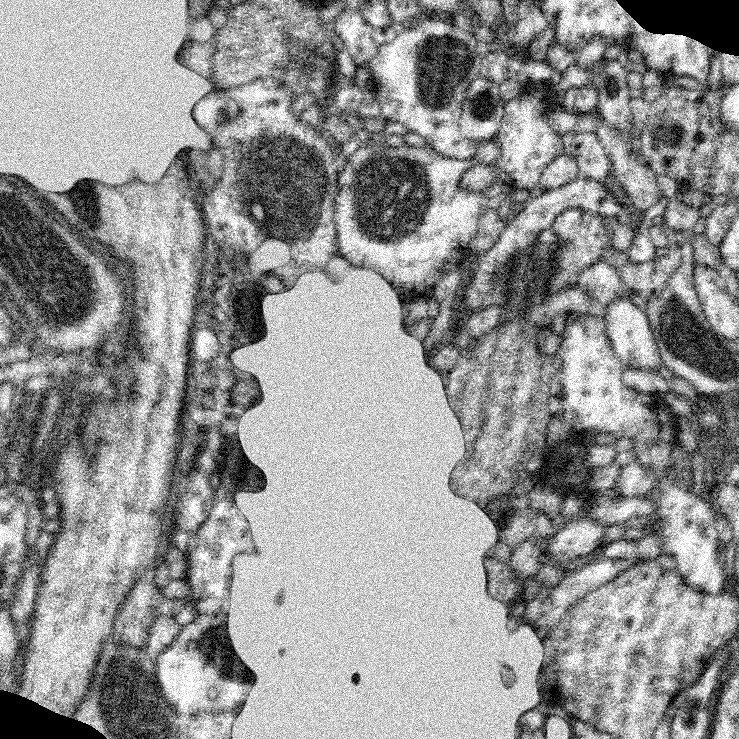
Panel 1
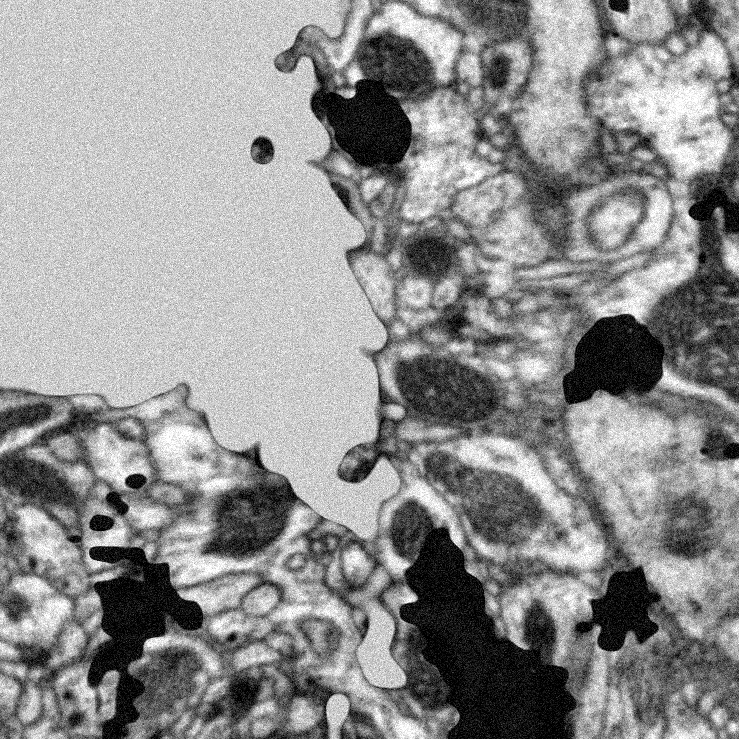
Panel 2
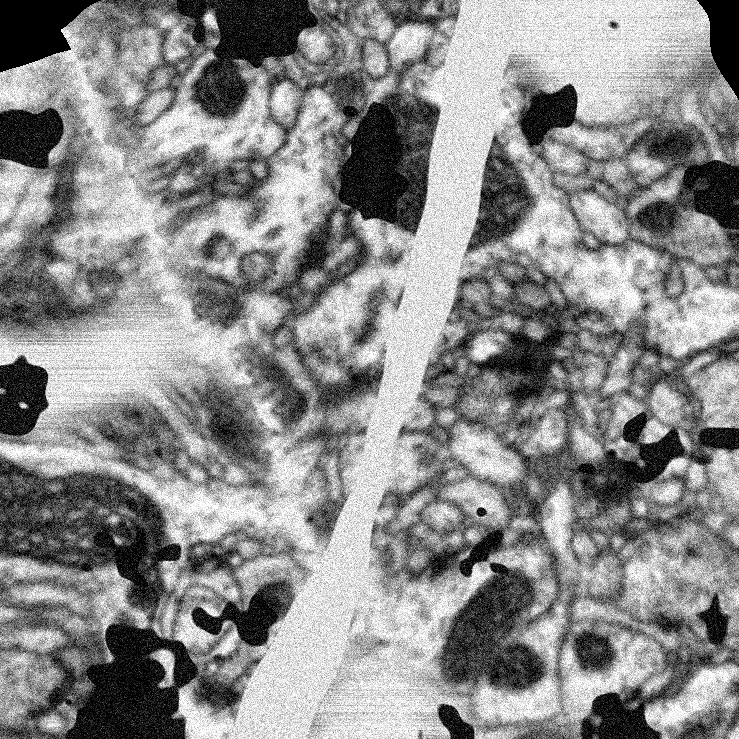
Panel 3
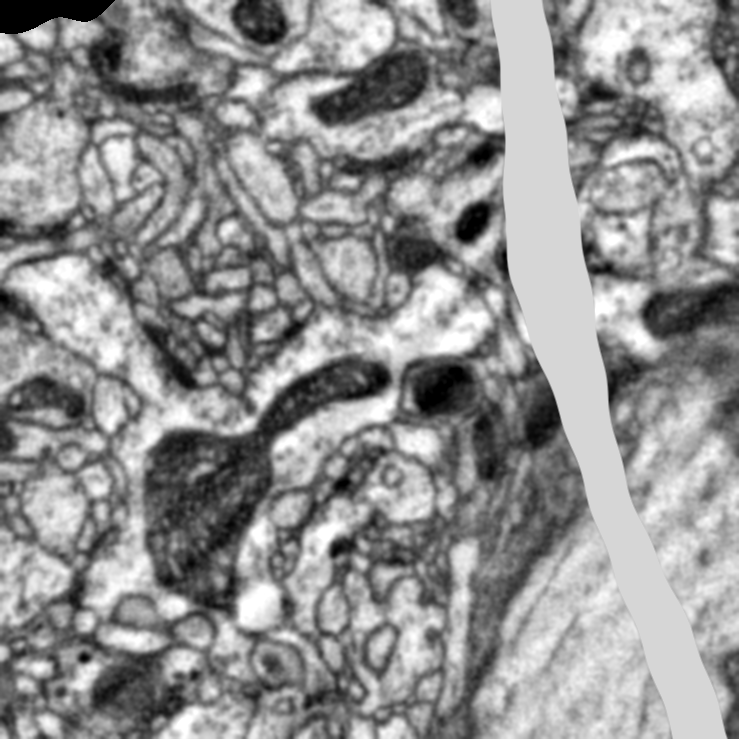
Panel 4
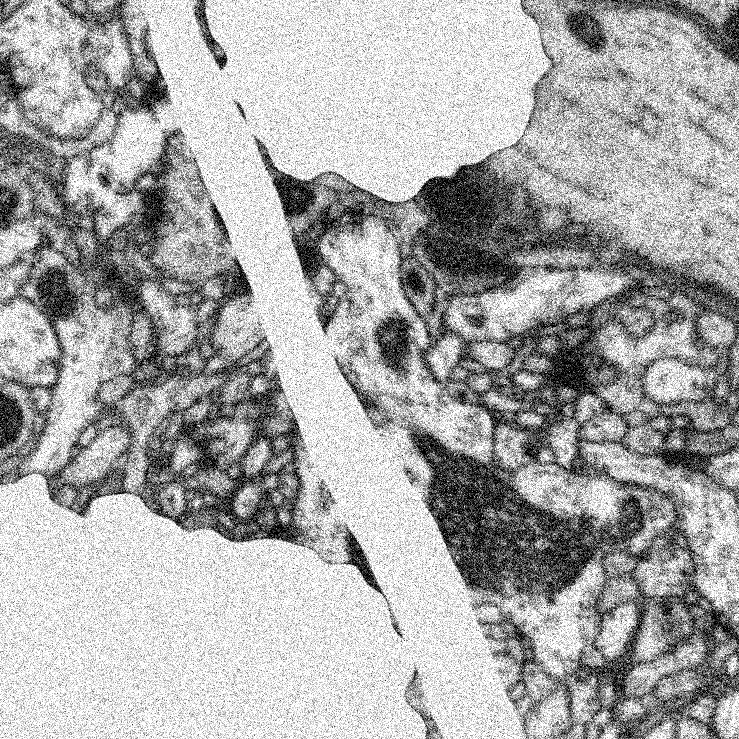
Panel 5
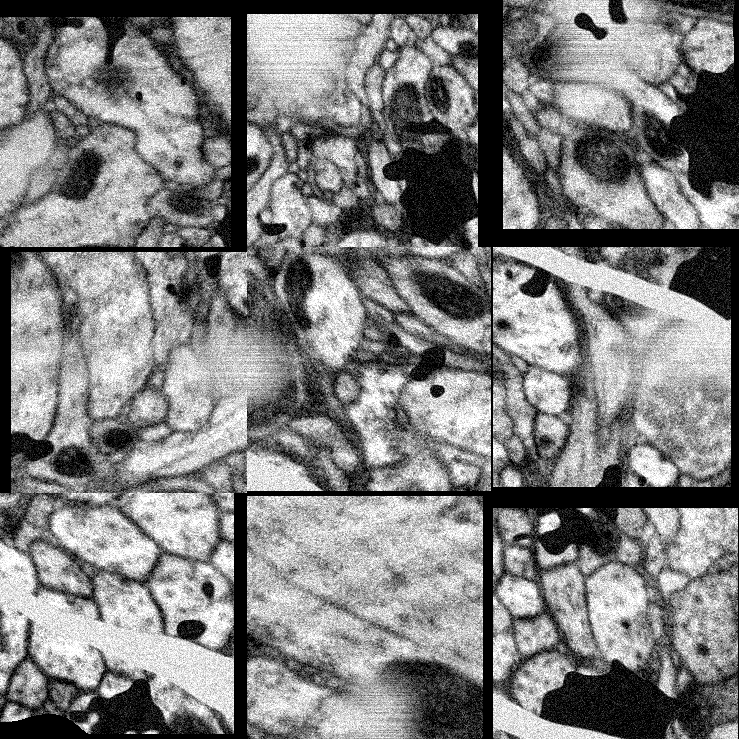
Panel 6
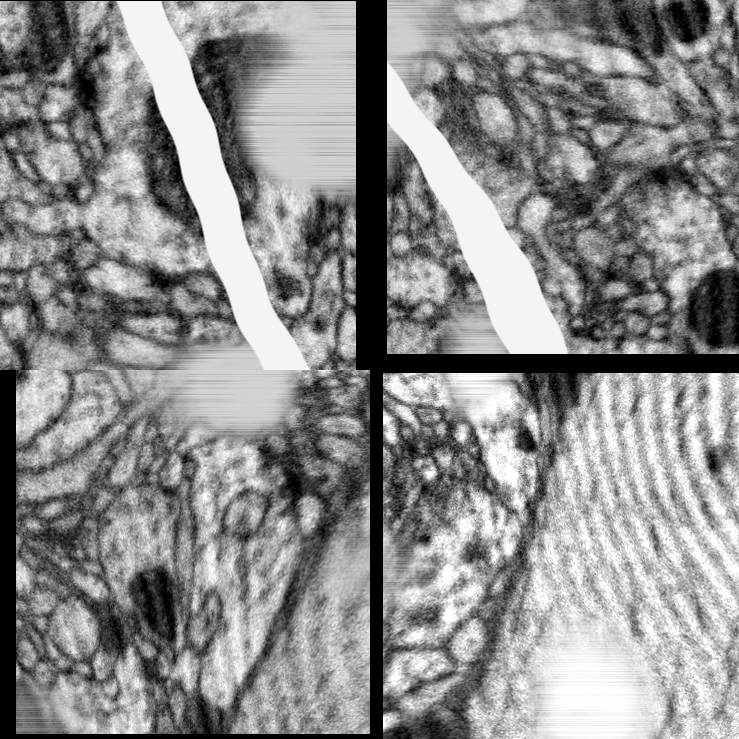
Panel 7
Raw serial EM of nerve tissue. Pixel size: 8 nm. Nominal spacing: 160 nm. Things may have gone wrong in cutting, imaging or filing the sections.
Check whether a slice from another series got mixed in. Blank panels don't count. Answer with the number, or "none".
6

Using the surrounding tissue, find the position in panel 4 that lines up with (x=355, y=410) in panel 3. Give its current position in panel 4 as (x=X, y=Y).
(x=347, y=331)

